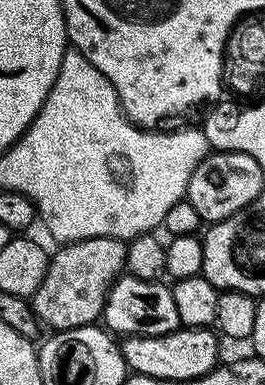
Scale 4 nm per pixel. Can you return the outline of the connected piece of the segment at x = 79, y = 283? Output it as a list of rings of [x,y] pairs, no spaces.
[[[92,237],[59,246],[58,251],[51,254],[44,281],[30,298],[39,322],[59,331],[97,324],[110,286],[123,274],[126,248],[127,244],[123,240],[112,237]]]

